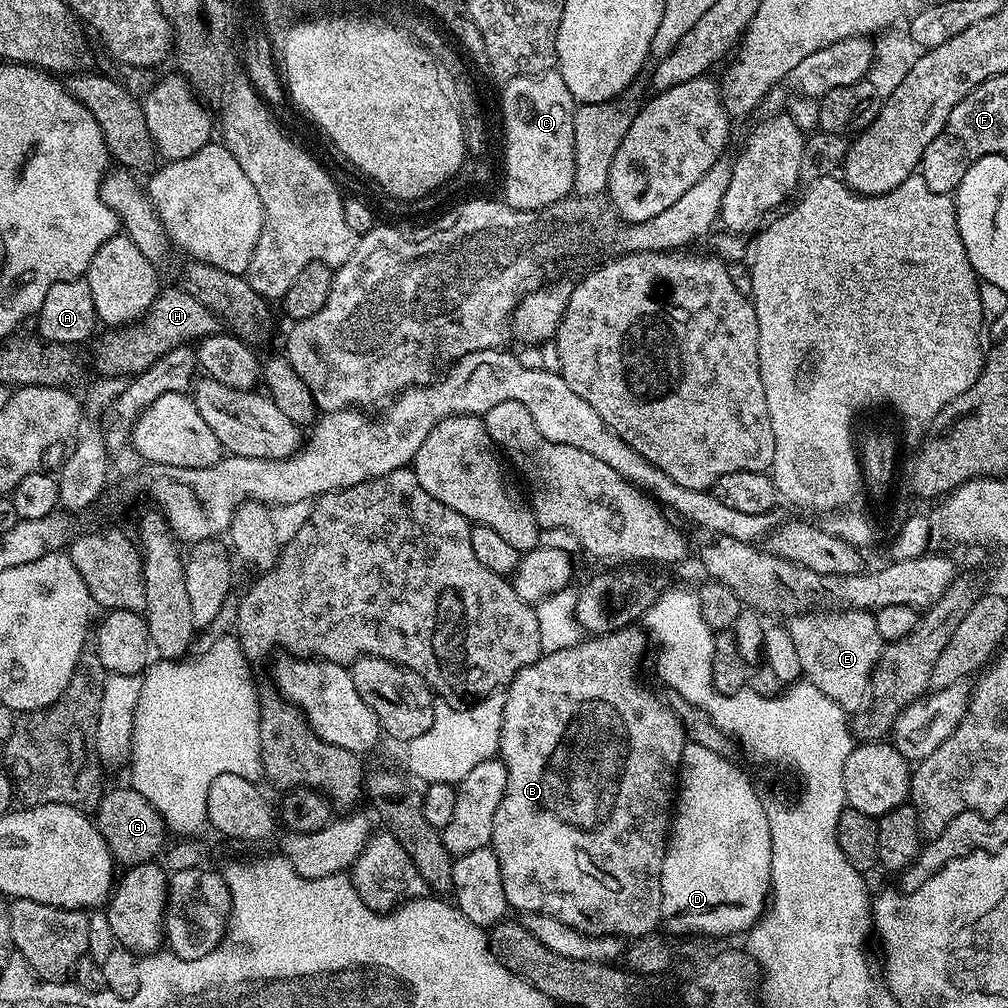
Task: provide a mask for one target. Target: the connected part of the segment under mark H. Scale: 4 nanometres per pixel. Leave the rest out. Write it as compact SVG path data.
M179 286L165 287L145 315L135 323L99 333L100 341L99 336L95 341L96 364L104 371L101 373L108 378L139 376L141 372L154 366L154 362L158 362L158 358L162 358L162 354L166 354L172 348L199 342L204 337L213 336L215 332L221 331L221 328L220 317L215 316L206 306L202 306L198 298L186 294L186 290Z

